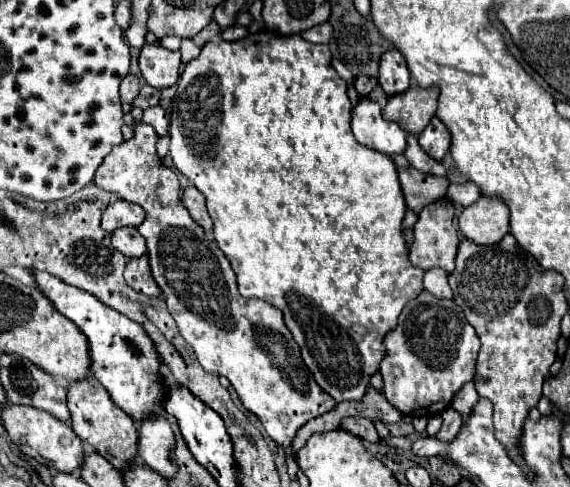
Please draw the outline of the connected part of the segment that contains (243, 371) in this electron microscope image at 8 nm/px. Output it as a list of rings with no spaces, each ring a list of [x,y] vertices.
[[[130,113],[124,114],[124,122],[134,130],[134,136],[130,140],[122,142],[120,146],[116,146],[110,152],[110,156],[104,158],[104,162],[96,170],[94,184],[96,184],[96,188],[112,192],[112,194],[120,196],[122,200],[134,202],[146,210],[146,218],[138,226],[138,232],[148,242],[148,258],[150,258],[152,276],[162,290],[162,296],[168,304],[172,318],[178,324],[180,334],[194,348],[200,366],[206,372],[226,376],[230,380],[230,384],[234,386],[242,404],[250,412],[254,412],[260,418],[264,430],[286,448],[292,442],[292,438],[300,426],[304,426],[308,420],[332,410],[336,406],[336,402],[312,380],[312,374],[308,372],[306,364],[302,362],[300,348],[294,342],[292,334],[288,332],[288,328],[282,320],[282,312],[264,300],[256,300],[256,298],[250,300],[250,298],[242,298],[238,294],[236,276],[234,276],[232,266],[228,264],[226,256],[218,250],[218,244],[214,240],[206,238],[204,230],[192,220],[188,210],[180,204],[178,178],[168,166],[164,166],[160,162],[160,156],[156,152],[156,142],[158,142],[156,130],[152,126],[144,124],[142,120],[134,120]]]

